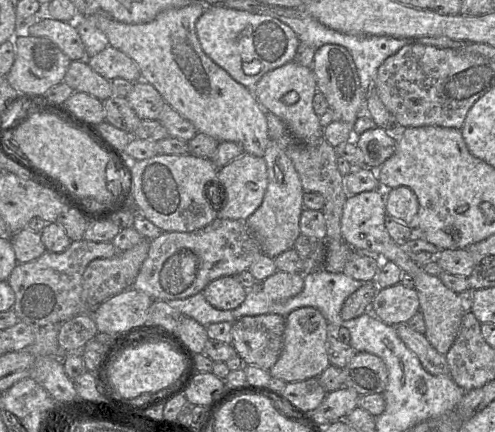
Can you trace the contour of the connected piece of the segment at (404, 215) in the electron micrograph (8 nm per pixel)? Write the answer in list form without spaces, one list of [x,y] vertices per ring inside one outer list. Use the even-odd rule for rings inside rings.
[[[399,186],[385,193],[386,213],[397,221],[412,226],[416,220],[419,203],[415,193],[406,186]]]

